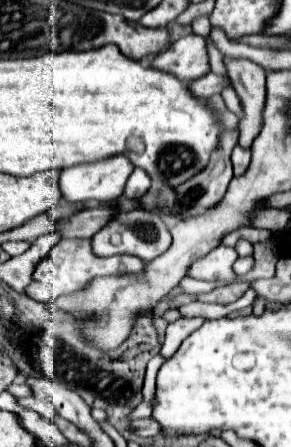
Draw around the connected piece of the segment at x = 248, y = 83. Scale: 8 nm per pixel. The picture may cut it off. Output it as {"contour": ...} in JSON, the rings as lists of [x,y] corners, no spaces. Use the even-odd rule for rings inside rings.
{"contour":[[[224,58],[224,66],[244,108],[238,144],[242,148],[250,148],[252,140],[260,132],[260,110],[264,108],[266,98],[266,76],[262,66],[248,58]]]}

